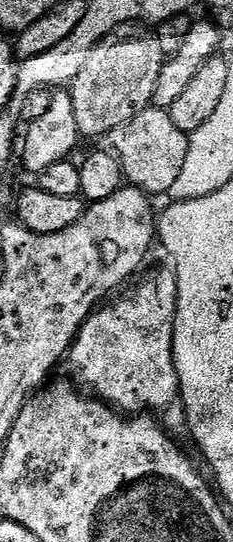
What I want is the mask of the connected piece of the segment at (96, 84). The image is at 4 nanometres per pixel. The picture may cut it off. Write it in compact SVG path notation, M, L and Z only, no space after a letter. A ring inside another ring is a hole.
M147 26L115 27L86 57L82 73L70 84L81 136L106 137L118 125L126 125L126 121L145 111L152 103L165 58L155 34Z

